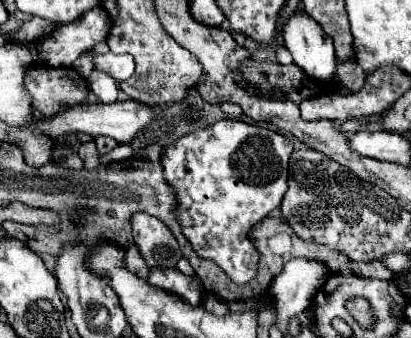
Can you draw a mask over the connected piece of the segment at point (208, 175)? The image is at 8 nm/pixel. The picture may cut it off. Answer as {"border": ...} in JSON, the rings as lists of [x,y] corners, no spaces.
{"border":[[[221,119],[205,129],[197,129],[163,151],[161,165],[165,169],[167,183],[177,193],[177,219],[183,225],[183,233],[201,257],[213,259],[239,285],[251,281],[257,273],[259,253],[249,239],[249,231],[255,223],[281,205],[287,191],[287,163],[291,151],[293,143],[289,137],[265,127],[231,119]]]}

